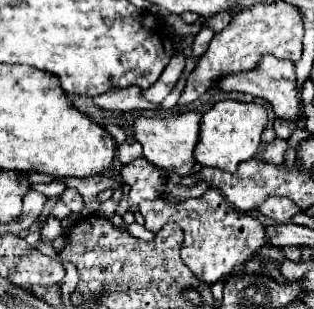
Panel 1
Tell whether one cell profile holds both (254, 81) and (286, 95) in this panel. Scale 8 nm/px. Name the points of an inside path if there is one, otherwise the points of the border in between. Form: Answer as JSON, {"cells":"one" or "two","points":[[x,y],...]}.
{"cells":"one","points":[[273,85]]}

